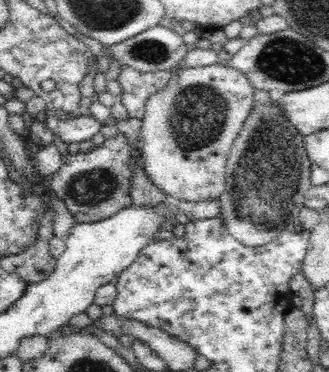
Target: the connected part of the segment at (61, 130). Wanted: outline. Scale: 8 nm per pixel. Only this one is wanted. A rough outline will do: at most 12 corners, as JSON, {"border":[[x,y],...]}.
{"border":[[93,115],[59,120],[46,116],[61,148],[83,142],[104,126]]}

